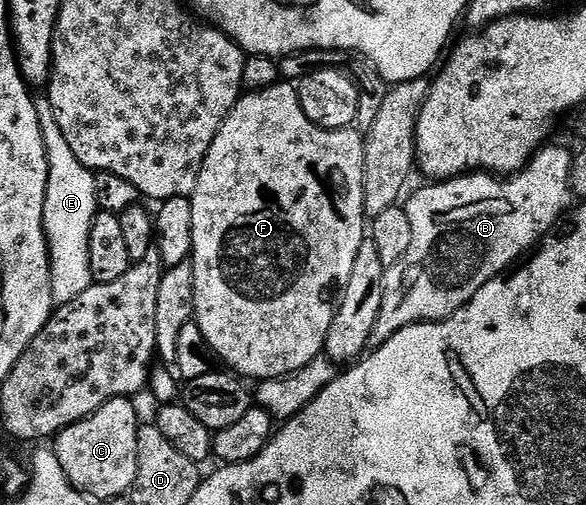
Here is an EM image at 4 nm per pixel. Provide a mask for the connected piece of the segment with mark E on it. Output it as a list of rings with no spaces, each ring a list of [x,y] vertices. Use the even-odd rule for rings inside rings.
[[[38,93],[33,99],[48,158],[44,235],[48,239],[48,264],[52,267],[52,301],[59,305],[74,301],[74,297],[86,293],[86,289],[94,285],[90,265],[90,229],[98,210],[94,191],[96,176],[89,167],[82,165],[82,161],[78,161],[78,157],[74,157],[74,149],[70,149],[66,137],[62,137],[62,129],[58,129],[54,121],[54,109],[48,95]]]

